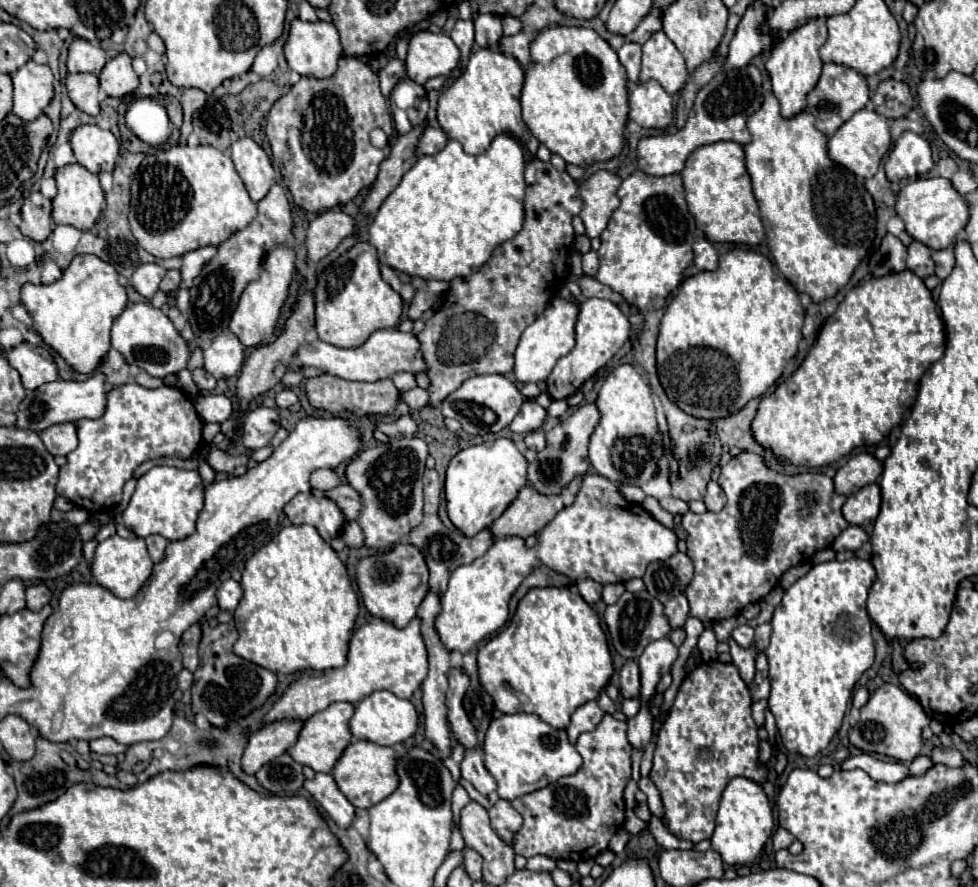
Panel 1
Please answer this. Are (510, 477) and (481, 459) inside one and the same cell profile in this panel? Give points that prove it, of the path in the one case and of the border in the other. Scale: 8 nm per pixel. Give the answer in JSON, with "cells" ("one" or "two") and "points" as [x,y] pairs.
{"cells":"one","points":[[500,460]]}

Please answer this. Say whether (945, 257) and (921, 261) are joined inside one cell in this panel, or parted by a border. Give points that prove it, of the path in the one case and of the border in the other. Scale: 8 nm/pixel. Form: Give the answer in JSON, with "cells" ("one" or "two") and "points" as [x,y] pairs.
{"cells":"two","points":[[933,250],[931,256],[935,263],[935,274]]}

